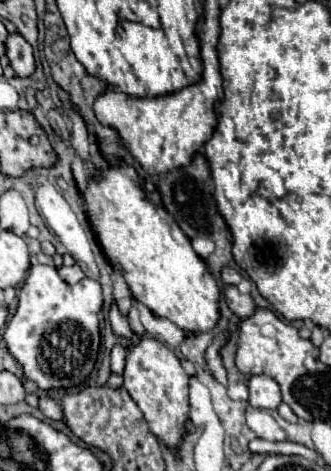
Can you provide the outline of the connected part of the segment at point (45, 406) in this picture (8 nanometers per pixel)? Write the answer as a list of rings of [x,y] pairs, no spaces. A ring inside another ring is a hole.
[[[39,398],[39,410],[51,420],[65,420],[61,406],[51,398]]]

